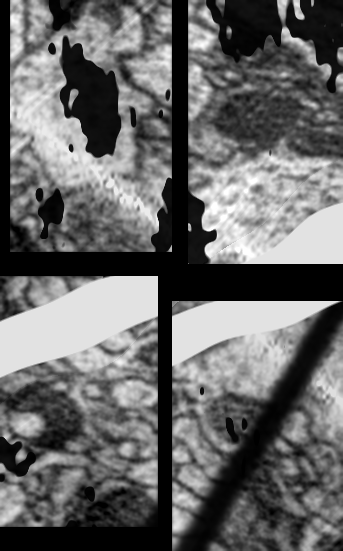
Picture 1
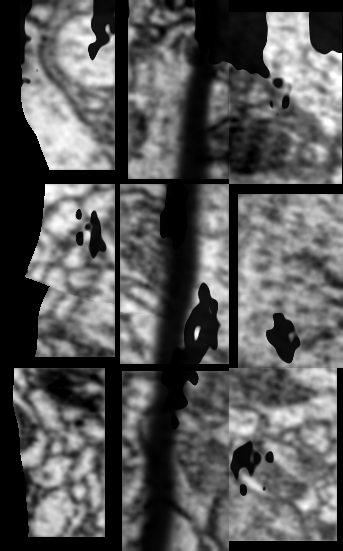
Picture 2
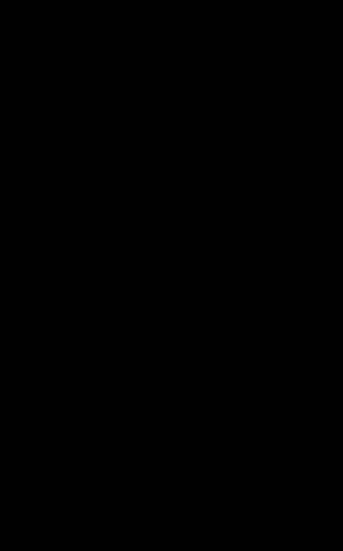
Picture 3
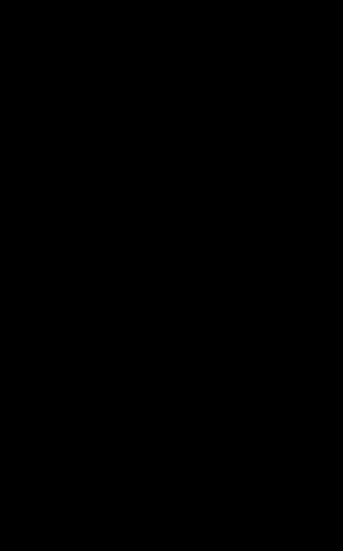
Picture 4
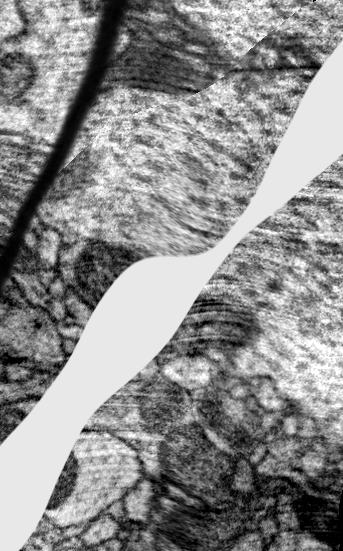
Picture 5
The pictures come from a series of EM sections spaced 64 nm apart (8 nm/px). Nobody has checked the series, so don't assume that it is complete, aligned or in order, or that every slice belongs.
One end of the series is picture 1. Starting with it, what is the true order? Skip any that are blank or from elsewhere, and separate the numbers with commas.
1, 2, 5

